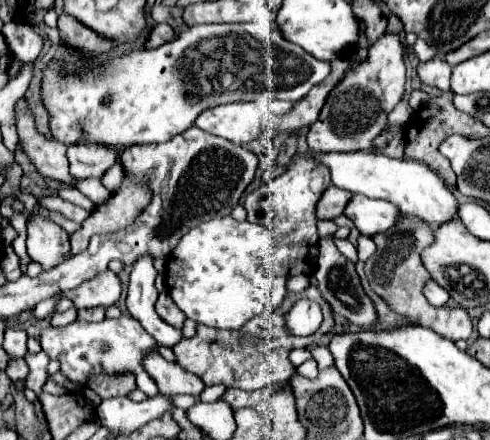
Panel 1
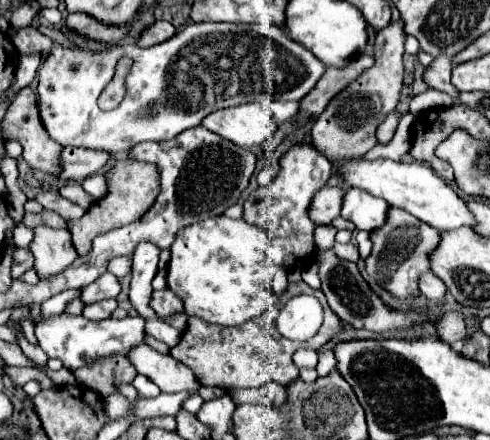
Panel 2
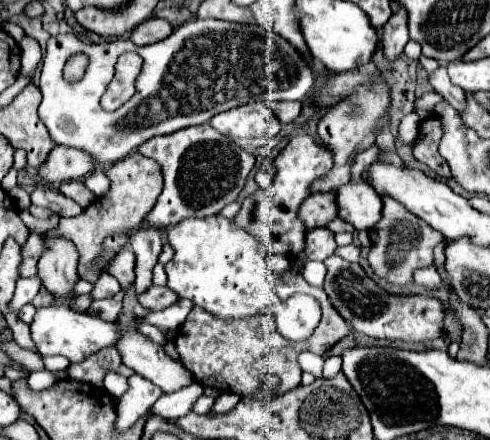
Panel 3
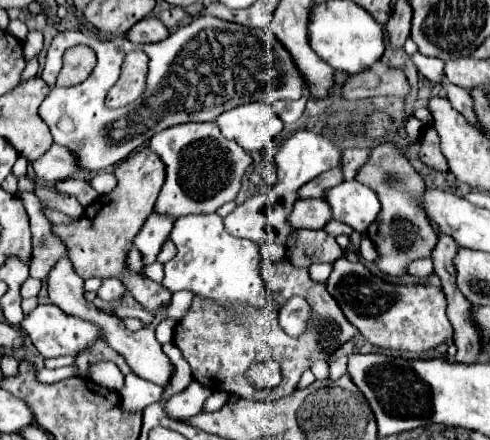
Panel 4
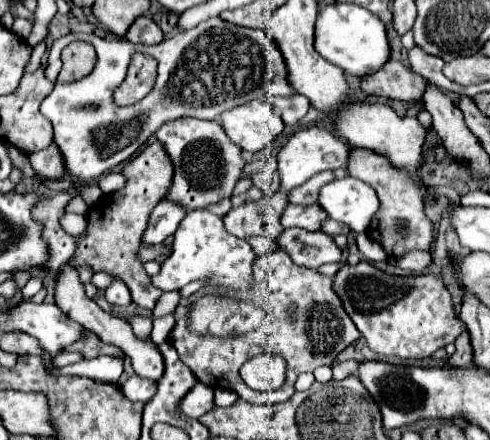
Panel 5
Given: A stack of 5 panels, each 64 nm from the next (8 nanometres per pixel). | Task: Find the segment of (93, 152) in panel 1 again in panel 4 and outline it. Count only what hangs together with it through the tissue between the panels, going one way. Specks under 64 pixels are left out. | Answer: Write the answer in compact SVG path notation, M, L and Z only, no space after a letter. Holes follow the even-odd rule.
M52 144L52 148L32 162L36 176L44 182L58 182L62 178L70 178L76 174L76 166L72 164L72 156L68 156L66 148L60 144Z

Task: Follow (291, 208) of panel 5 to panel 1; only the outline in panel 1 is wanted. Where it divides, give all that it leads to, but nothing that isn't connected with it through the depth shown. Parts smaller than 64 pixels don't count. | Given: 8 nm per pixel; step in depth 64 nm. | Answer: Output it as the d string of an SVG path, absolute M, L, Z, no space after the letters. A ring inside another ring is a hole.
M328 186L324 190L324 196L316 204L316 218L318 220L334 220L336 216L340 216L344 212L344 204L348 204L350 196L352 194L348 194L342 188Z

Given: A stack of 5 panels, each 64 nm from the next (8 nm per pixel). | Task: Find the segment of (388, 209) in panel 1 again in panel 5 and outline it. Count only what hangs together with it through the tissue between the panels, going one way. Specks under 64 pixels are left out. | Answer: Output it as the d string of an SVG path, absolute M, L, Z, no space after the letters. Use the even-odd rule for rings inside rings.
M340 178L324 184L318 192L318 206L328 218L344 222L352 232L364 232L378 210L376 192L358 178Z

